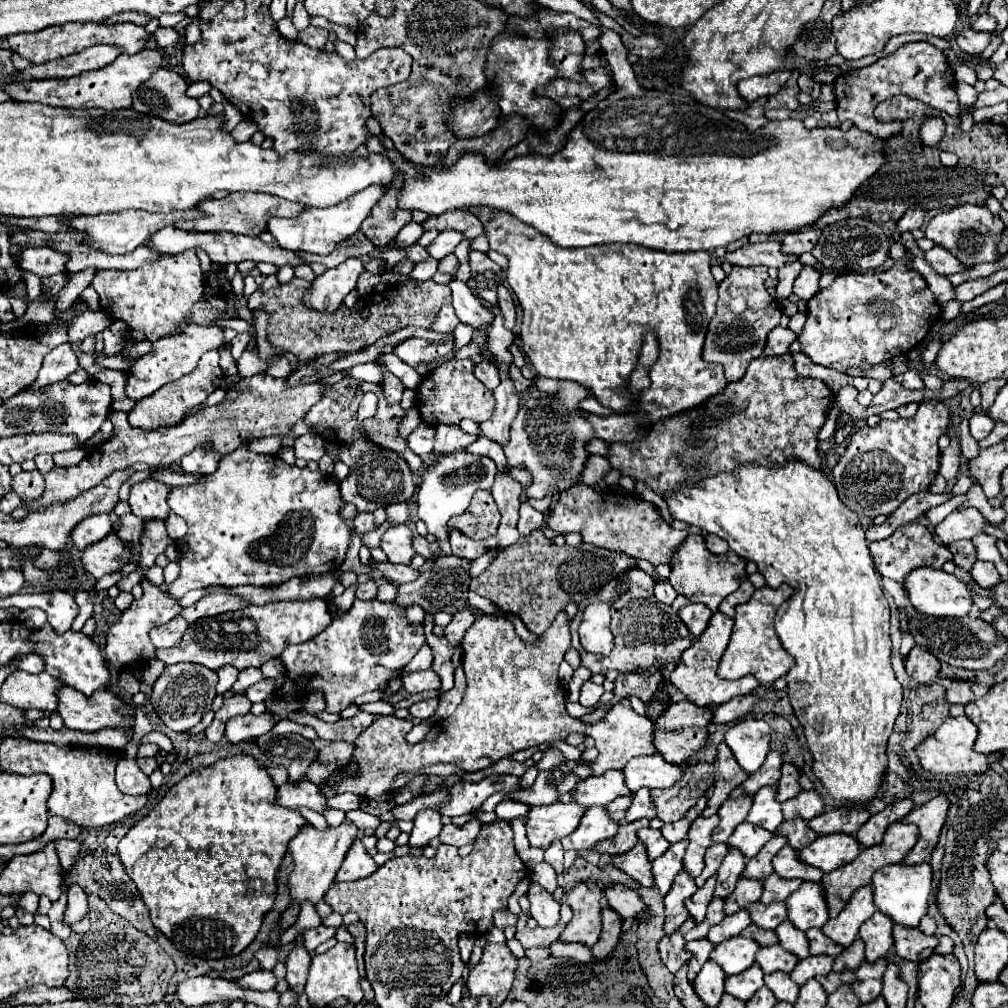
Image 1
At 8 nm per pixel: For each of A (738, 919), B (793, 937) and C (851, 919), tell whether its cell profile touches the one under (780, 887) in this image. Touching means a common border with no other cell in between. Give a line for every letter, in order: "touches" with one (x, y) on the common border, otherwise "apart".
A: apart
B: apart
C: apart

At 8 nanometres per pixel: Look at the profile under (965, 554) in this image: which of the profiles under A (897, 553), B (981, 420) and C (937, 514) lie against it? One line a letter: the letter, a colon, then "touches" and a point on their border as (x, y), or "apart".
A: touches (950, 552)
B: apart
C: apart

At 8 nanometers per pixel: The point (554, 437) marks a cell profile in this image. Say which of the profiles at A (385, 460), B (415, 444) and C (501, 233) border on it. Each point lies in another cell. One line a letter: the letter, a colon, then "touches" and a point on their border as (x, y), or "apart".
A: apart
B: apart
C: touches (577, 383)

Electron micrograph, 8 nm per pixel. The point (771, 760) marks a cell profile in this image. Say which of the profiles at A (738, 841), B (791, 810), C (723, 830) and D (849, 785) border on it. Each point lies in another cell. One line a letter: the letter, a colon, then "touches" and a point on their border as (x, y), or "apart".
A: apart
B: apart
C: touches (741, 795)
D: apart

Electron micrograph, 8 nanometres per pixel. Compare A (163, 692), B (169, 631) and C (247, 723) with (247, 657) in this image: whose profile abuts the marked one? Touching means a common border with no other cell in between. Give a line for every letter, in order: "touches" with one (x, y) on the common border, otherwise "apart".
A: touches (193, 663)
B: touches (178, 643)
C: apart

